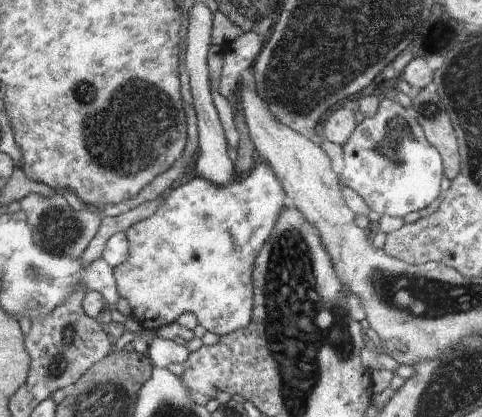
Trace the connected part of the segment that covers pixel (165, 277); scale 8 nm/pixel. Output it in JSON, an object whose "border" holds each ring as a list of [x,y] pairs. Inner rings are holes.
{"border":[[[261,159],[257,160],[258,166],[250,171],[250,174],[246,176],[247,179],[240,180],[240,182],[234,182],[234,184],[229,183],[228,185],[217,185],[205,178],[196,177],[191,179],[190,182],[186,182],[186,184],[172,189],[170,196],[163,200],[156,214],[133,224],[125,232],[129,246],[128,258],[126,262],[112,268],[118,294],[128,302],[132,314],[131,316],[140,323],[142,329],[157,330],[159,326],[163,327],[164,325],[170,324],[170,322],[175,322],[179,316],[186,314],[186,312],[192,312],[198,319],[198,324],[201,324],[208,332],[214,332],[214,334],[218,334],[218,336],[228,334],[229,332],[249,325],[252,318],[253,307],[253,282],[251,276],[256,257],[264,242],[268,240],[279,212],[284,207],[290,207],[293,204],[281,187],[280,181],[276,178],[270,165]]]}

